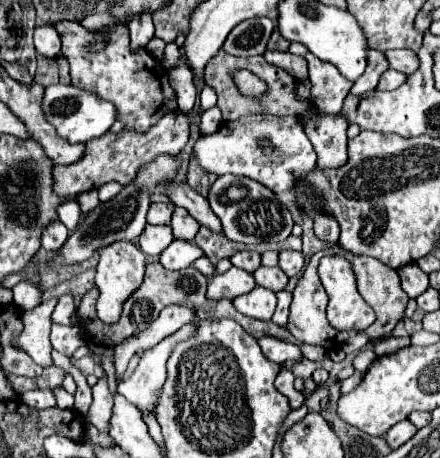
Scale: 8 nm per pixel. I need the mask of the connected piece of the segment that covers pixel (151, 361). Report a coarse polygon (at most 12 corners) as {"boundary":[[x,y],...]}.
{"boundary":[[196,325],[164,337],[144,351],[134,375],[118,393],[142,413],[154,411],[166,379],[168,355],[176,343],[192,339]]}

